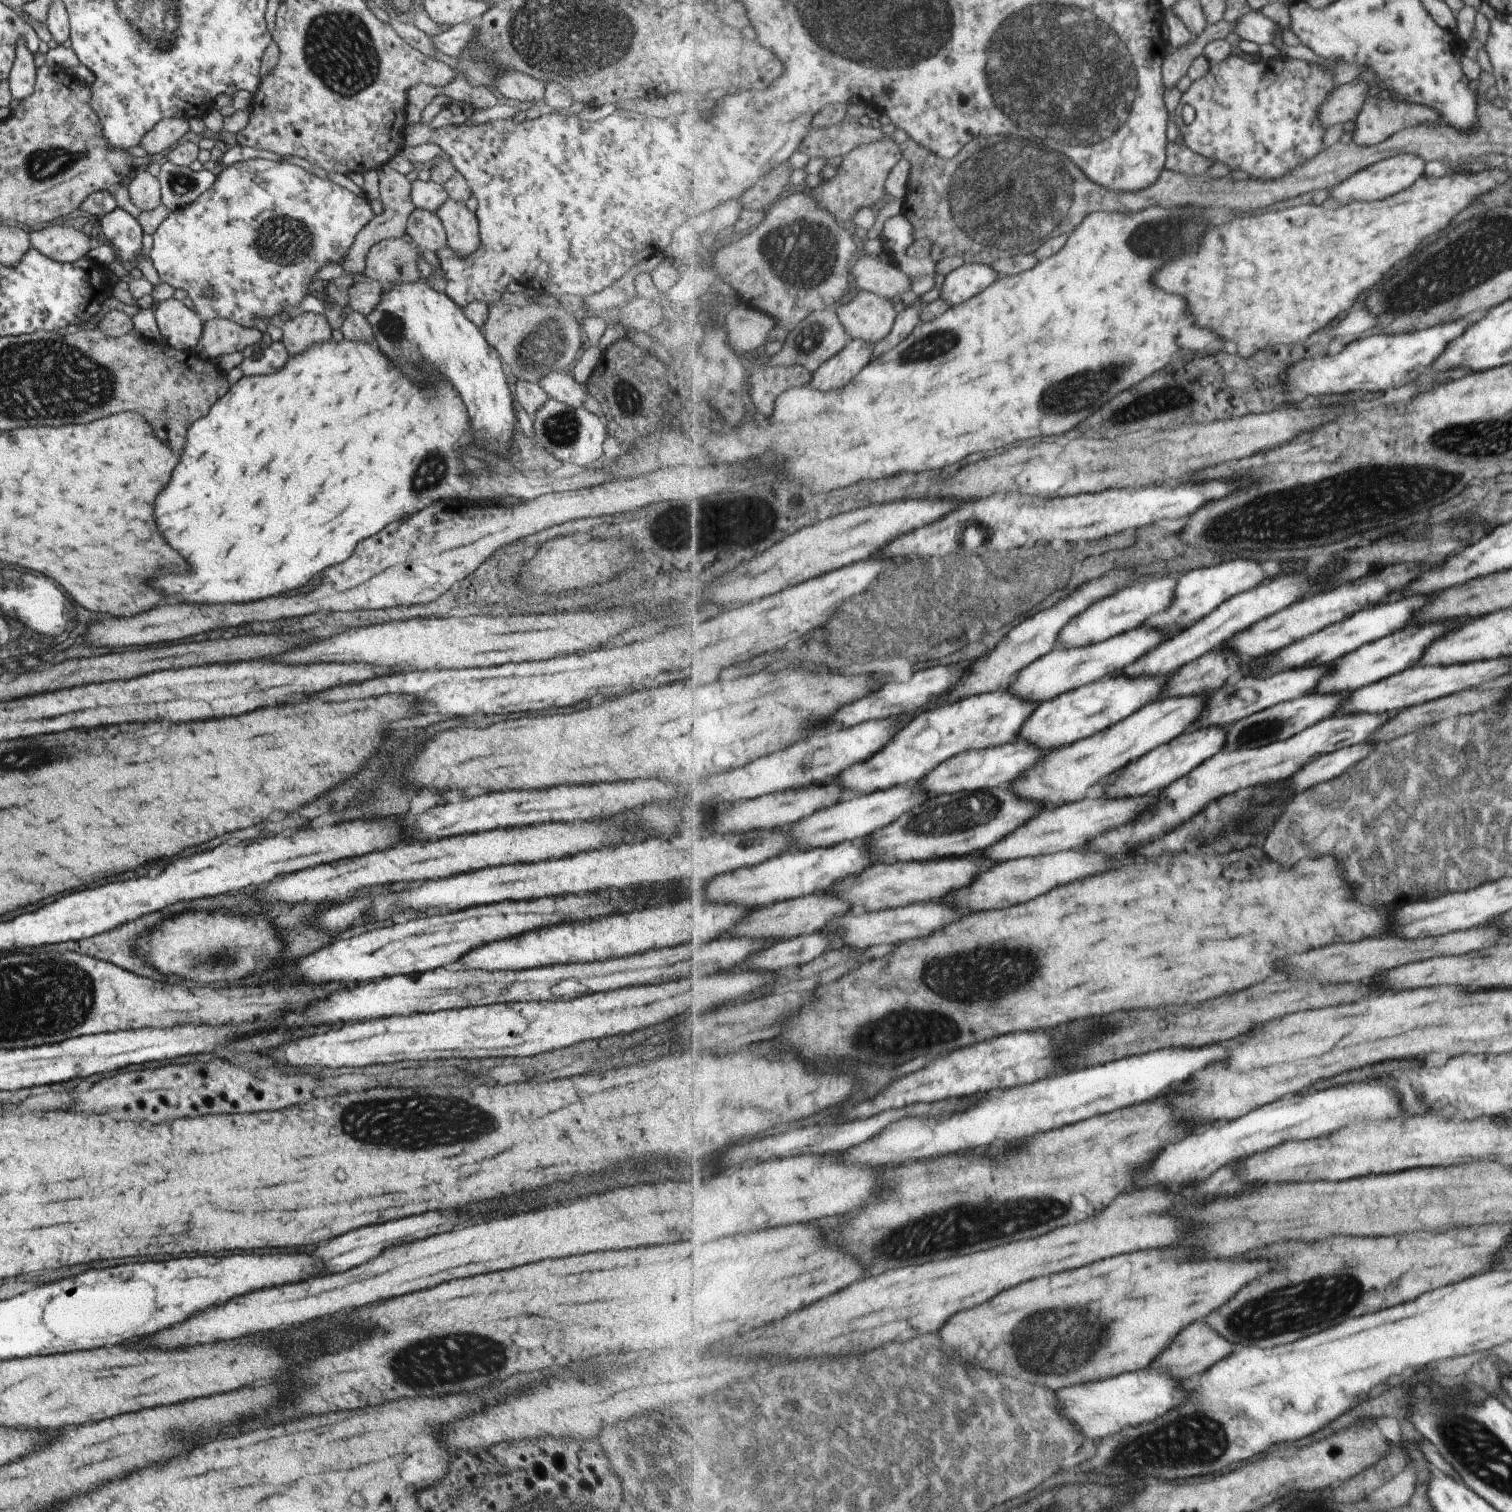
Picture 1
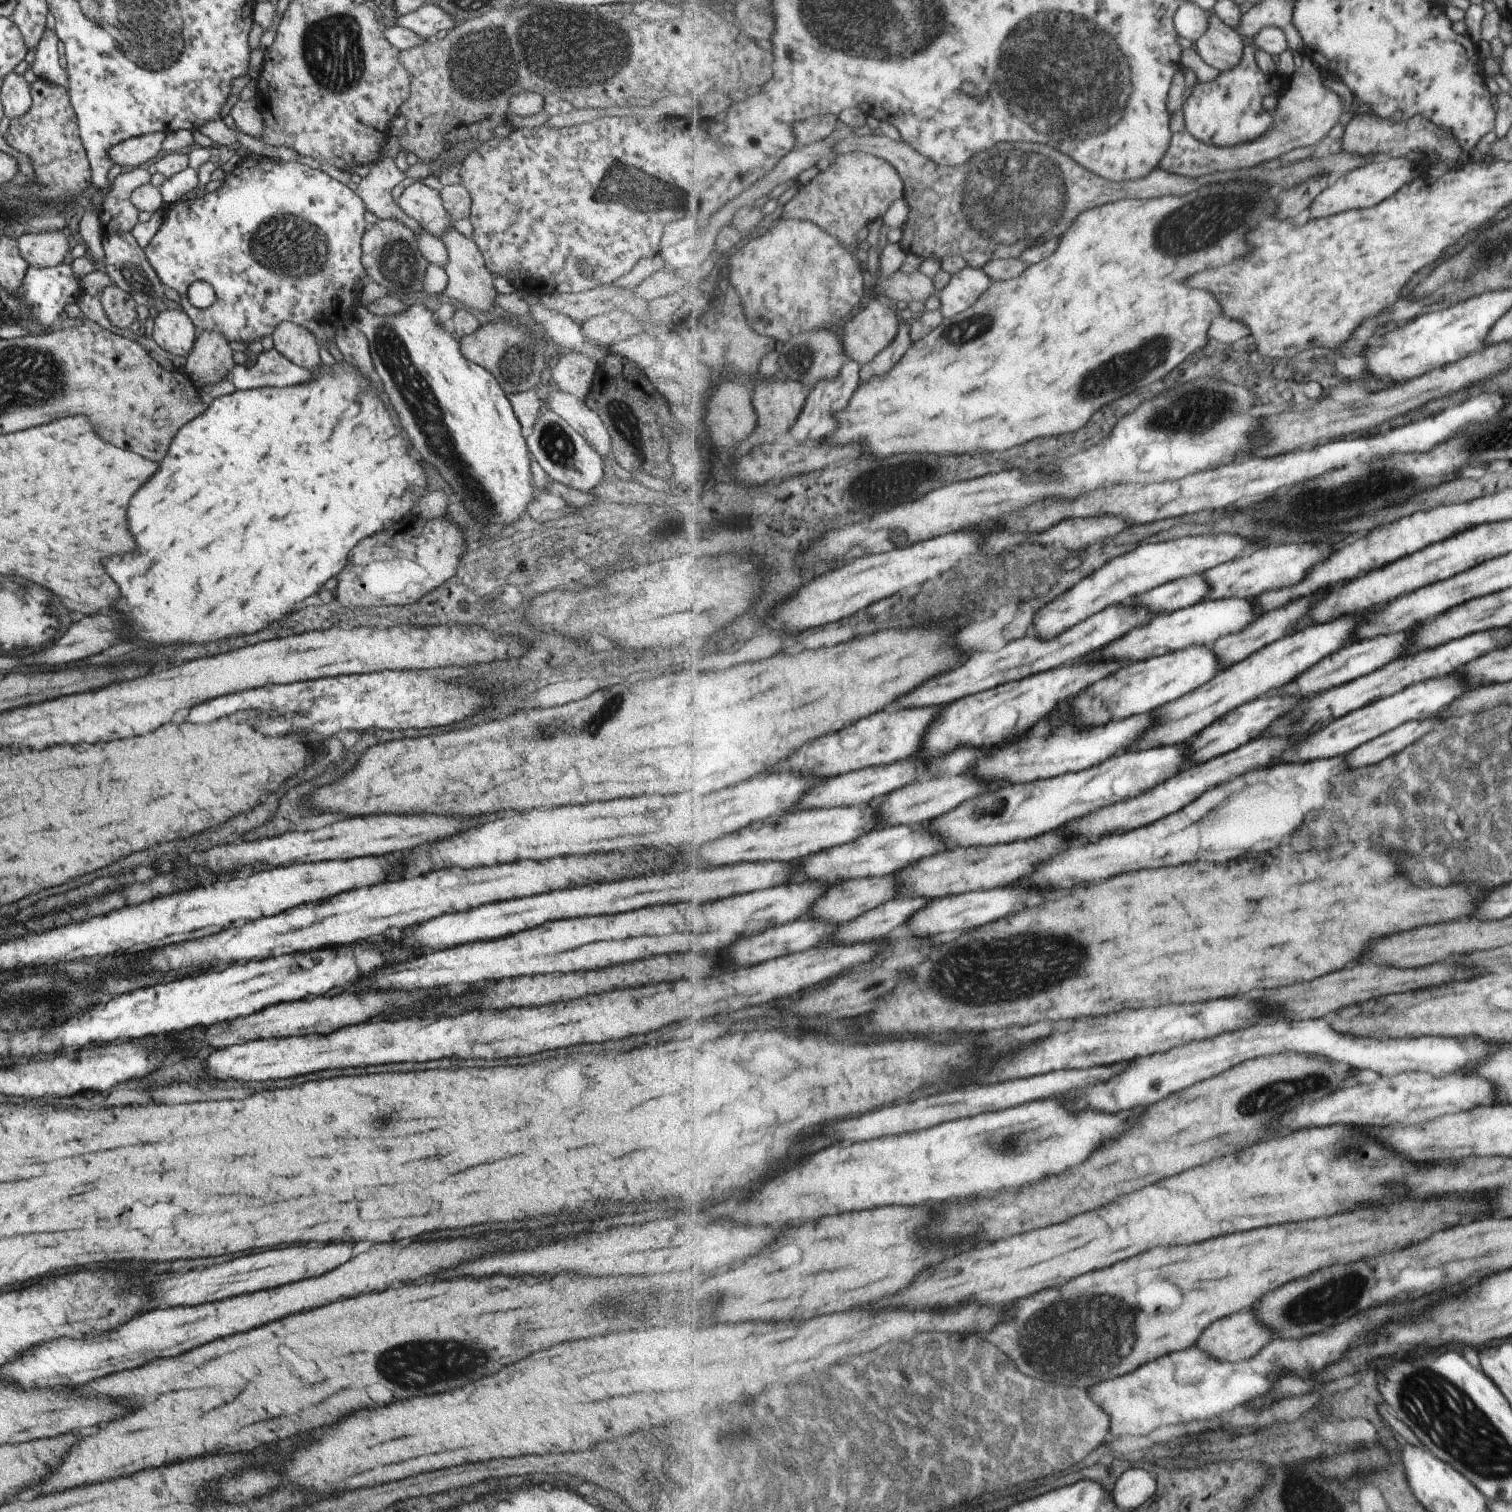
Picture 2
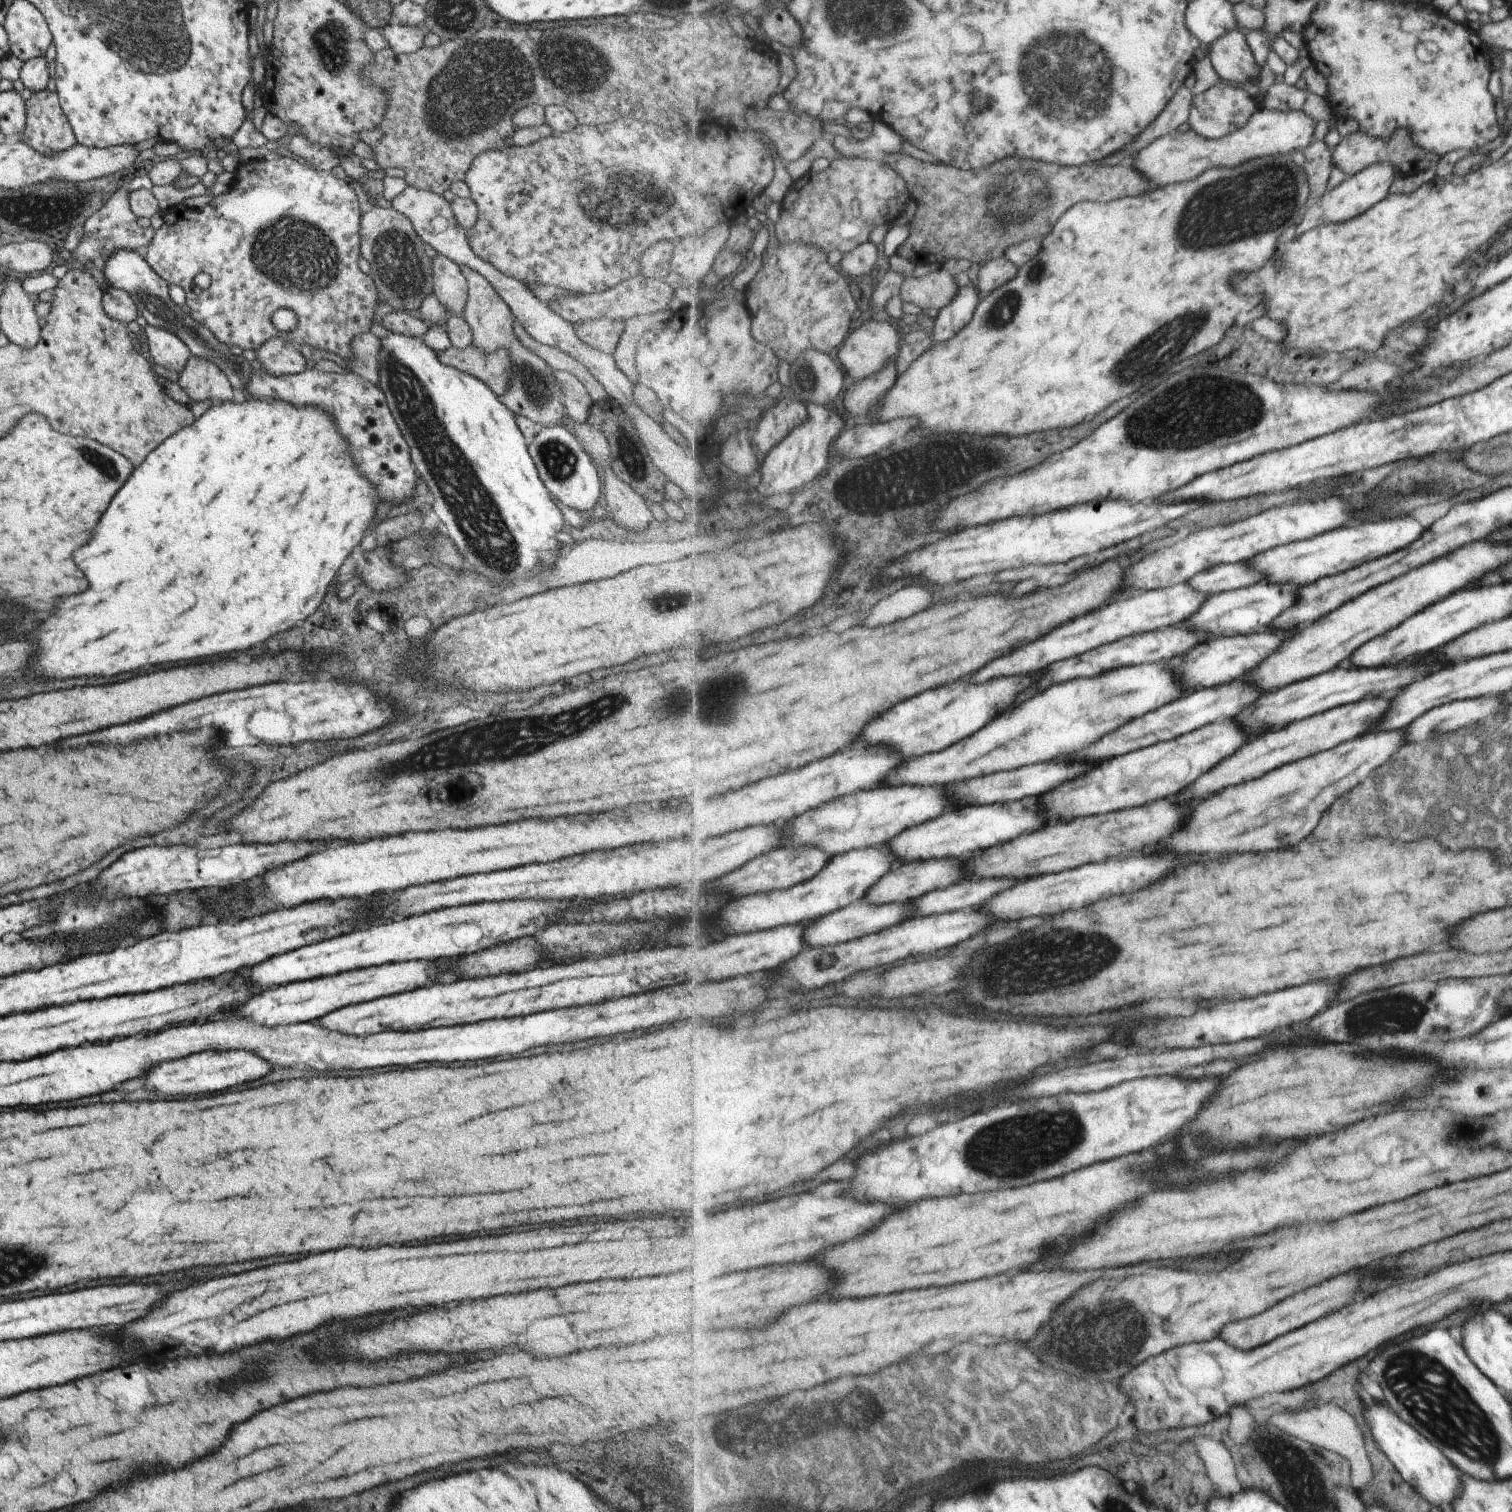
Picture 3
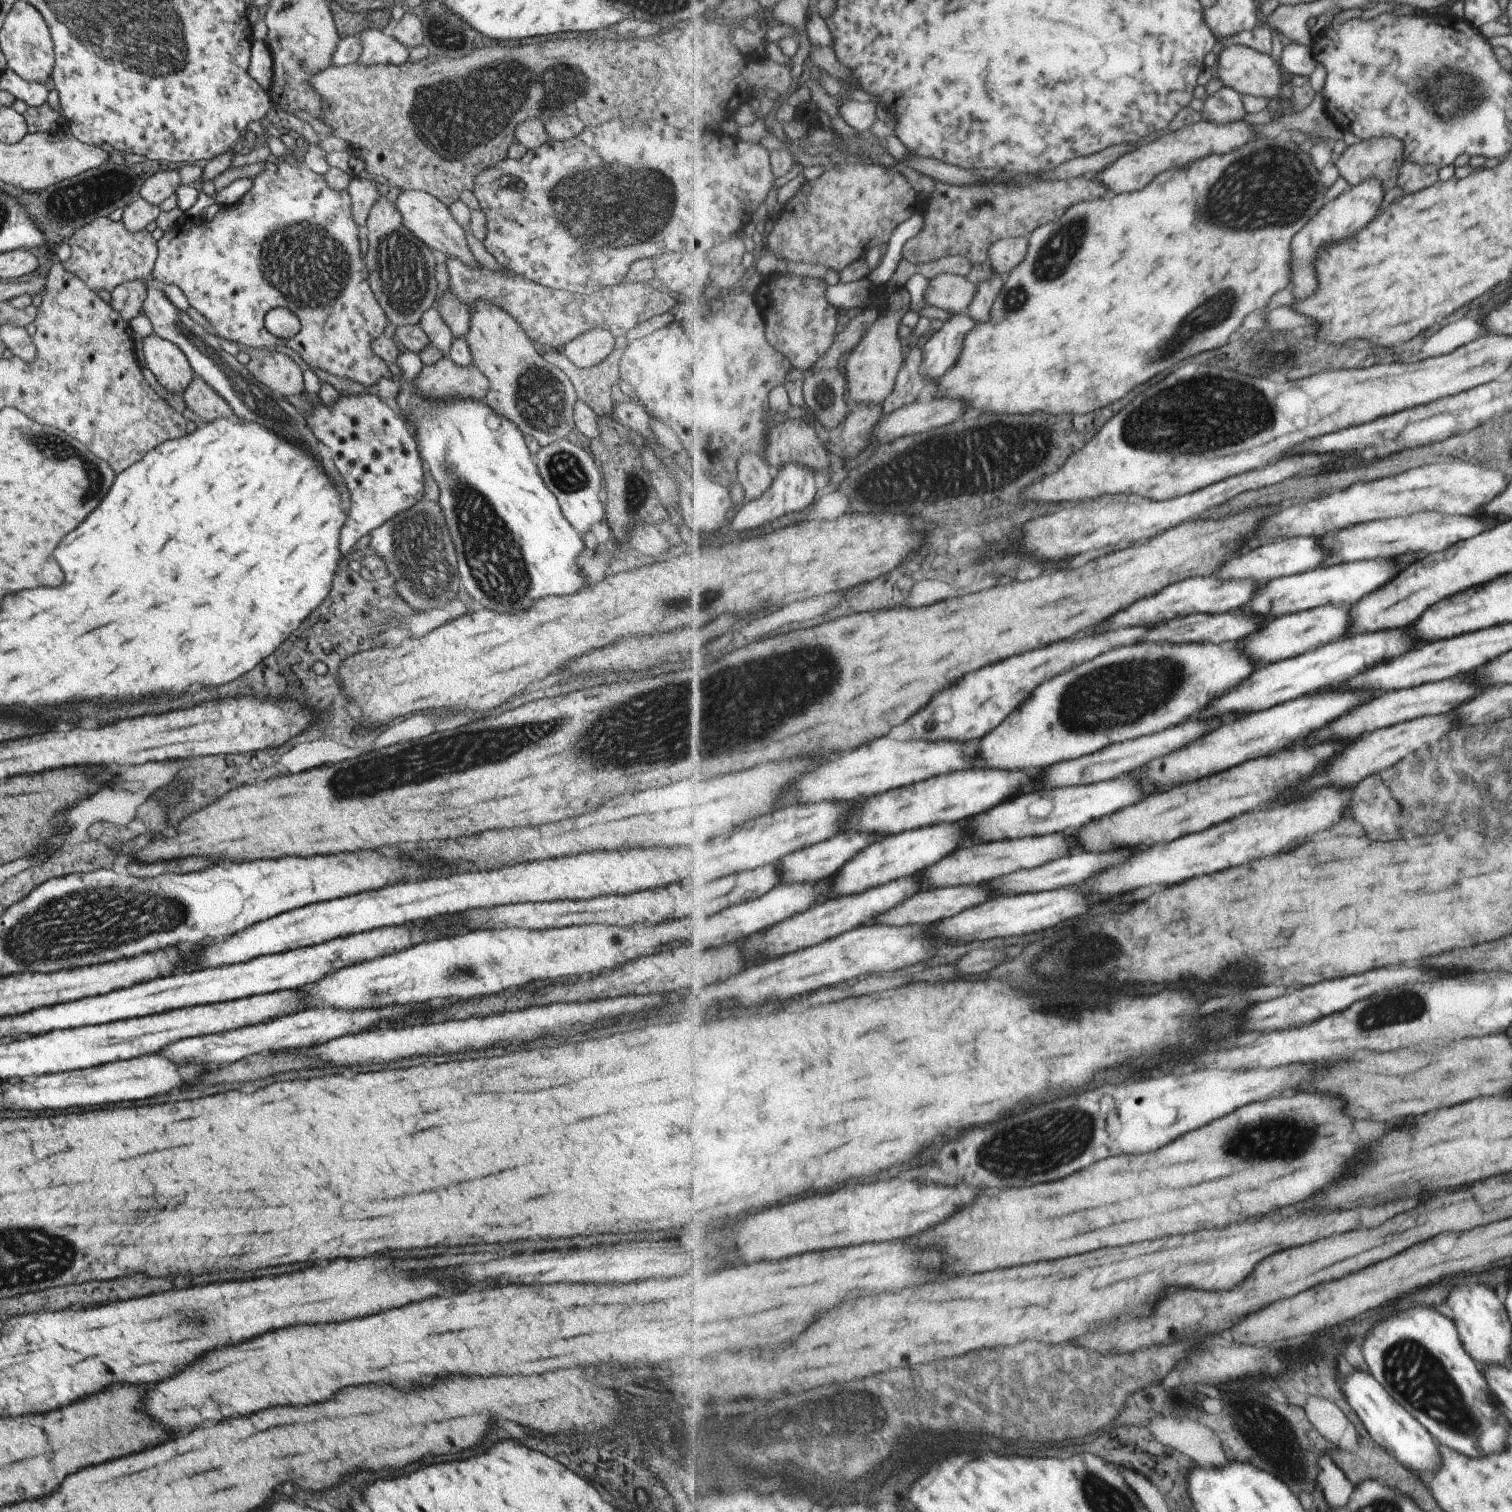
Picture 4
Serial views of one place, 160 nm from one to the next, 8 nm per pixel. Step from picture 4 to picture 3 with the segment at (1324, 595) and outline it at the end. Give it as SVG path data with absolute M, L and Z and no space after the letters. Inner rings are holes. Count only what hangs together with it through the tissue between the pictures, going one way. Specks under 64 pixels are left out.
M1259 582L1239 590L1225 591L1208 598L1208 602L1196 614L1191 615L1179 627L1186 626L1197 633L1206 633L1209 637L1234 637L1239 635L1265 632L1272 620L1275 620L1287 608L1295 604L1297 585L1276 585Z

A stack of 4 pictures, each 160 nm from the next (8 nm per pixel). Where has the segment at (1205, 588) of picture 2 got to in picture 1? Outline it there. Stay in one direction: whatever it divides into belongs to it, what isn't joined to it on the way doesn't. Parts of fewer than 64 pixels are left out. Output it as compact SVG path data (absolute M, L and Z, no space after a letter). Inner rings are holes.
M1174 572L1143 578L1135 586L1123 587L1099 603L1092 604L1087 611L1075 616L1067 623L1056 640L1056 647L1072 649L1088 644L1100 643L1114 636L1138 629L1154 614L1163 612L1173 602L1177 578Z

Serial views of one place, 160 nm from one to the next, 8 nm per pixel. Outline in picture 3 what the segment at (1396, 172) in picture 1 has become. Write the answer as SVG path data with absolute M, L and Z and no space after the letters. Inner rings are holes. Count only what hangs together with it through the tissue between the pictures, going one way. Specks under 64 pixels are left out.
M1378 162L1370 164L1356 172L1352 177L1348 177L1339 183L1335 188L1325 193L1314 205L1307 209L1303 220L1297 226L1297 236L1303 232L1309 232L1313 228L1319 228L1329 222L1345 222L1351 220L1355 214L1363 212L1365 208L1377 204L1381 199L1385 199L1387 188L1395 178L1395 168L1391 163Z

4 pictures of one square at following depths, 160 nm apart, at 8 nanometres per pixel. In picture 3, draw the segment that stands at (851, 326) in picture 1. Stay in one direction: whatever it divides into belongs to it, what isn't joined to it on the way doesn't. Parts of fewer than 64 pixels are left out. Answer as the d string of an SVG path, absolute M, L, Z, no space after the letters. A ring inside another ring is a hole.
M867 321L857 323L854 331L848 333L836 354L848 375L853 378L854 382L857 382L875 375L891 359L895 359L895 356L900 352L902 339L903 336L899 336L899 332L891 326L890 322Z

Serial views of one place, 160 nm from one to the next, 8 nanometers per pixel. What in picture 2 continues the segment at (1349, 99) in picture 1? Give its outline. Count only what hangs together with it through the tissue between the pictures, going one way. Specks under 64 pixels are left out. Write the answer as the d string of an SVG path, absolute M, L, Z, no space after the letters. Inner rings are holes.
M1306 62L1289 81L1287 91L1279 98L1278 106L1273 114L1273 128L1265 132L1258 140L1249 140L1237 147L1209 145L1197 140L1188 131L1172 134L1172 144L1168 155L1161 160L1160 169L1167 170L1189 178L1203 175L1233 172L1258 168L1263 162L1278 158L1282 154L1321 142L1335 128L1343 116L1343 100L1337 92L1325 88L1319 71Z

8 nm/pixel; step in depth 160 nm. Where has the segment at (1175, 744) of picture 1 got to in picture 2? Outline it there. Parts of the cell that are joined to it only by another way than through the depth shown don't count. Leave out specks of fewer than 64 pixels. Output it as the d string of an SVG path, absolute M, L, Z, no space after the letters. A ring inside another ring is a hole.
M1271 694L1257 698L1254 701L1241 705L1239 708L1228 712L1223 718L1213 723L1211 727L1207 727L1202 733L1196 735L1192 740L1188 741L1191 745L1193 762L1209 762L1209 760L1216 759L1221 755L1233 752L1250 741L1261 736L1263 731L1271 724L1275 723L1285 713L1292 711L1292 708L1299 703L1302 703L1307 697L1303 699L1287 696L1283 698L1280 696L1271 696Z

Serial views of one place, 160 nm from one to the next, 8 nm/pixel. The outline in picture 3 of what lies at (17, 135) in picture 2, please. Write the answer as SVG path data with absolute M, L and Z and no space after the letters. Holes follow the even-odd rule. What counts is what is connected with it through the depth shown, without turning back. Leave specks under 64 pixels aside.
M46 88L30 94L24 101L25 124L18 134L20 141L29 148L42 155L51 157L54 153L64 151L77 144L67 117L58 103L56 91L50 92Z

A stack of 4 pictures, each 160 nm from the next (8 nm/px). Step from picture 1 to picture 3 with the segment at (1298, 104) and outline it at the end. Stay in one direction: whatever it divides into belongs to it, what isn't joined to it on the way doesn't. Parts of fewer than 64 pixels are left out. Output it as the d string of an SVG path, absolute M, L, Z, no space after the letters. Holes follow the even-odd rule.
M1221 81L1212 86L1207 92L1194 96L1190 110L1188 124L1191 129L1208 139L1218 139L1242 129L1261 108L1263 104L1259 102L1259 96L1255 91L1259 88L1255 82L1245 85L1241 83Z

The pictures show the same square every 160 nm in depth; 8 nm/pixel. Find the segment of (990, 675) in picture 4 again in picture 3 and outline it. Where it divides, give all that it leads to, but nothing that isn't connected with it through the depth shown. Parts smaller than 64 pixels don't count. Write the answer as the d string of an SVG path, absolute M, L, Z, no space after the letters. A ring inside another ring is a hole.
M1039 674L1021 678L995 678L983 686L967 684L961 680L937 690L923 692L905 704L897 704L889 716L881 716L881 720L869 724L857 742L865 742L869 746L889 746L895 752L904 754L905 760L944 751L993 722L1007 706L1011 708L1011 700L1021 688L1037 682L1040 682Z

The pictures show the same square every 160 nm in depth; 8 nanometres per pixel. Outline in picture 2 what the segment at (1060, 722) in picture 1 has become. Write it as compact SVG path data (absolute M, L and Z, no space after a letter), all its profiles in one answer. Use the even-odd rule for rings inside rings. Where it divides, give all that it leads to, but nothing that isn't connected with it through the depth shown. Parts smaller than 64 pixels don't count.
M1193 645L1146 661L1131 662L1074 695L1075 703L1070 712L1070 720L1075 722L1072 727L1100 727L1113 721L1153 712L1154 709L1205 686L1219 674L1220 669L1219 658L1210 645Z

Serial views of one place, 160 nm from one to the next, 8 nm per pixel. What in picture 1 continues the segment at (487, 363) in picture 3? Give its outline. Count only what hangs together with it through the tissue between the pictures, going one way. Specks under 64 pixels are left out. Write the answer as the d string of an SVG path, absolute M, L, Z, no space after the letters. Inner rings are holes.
M502 301L488 306L488 317L481 328L485 342L497 351L502 369L513 380L537 382L549 371L570 371L574 356L585 336L579 321L563 314L561 306L554 308L528 303L524 306L504 304Z

